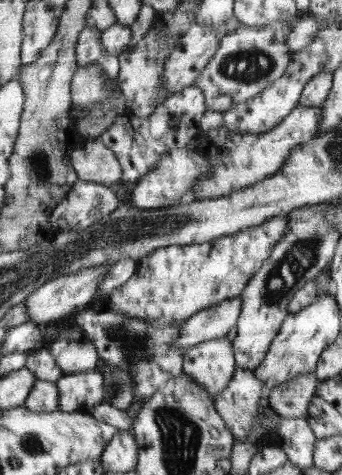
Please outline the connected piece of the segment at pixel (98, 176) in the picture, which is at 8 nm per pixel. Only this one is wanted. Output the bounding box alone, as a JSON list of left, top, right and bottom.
[71,140,124,188]

